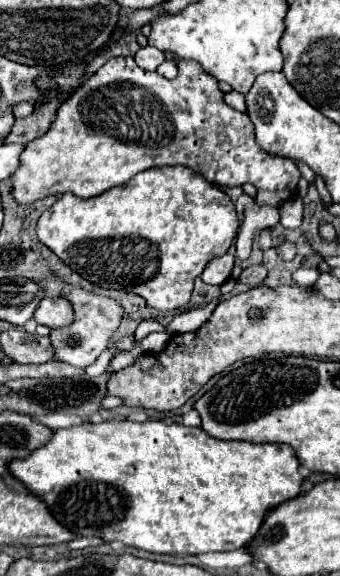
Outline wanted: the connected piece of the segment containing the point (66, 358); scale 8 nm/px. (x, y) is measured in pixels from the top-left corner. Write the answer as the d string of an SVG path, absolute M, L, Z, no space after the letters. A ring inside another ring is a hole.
M51 274L51 276L47 276L43 280L43 288L45 288L47 296L69 300L69 304L73 306L73 312L75 312L73 324L69 324L65 328L51 330L51 334L49 334L53 350L55 350L55 358L63 360L63 362L69 362L69 364L73 364L77 368L91 366L97 360L97 356L107 348L113 332L119 328L121 318L123 318L123 306L113 298L99 296L99 294L95 294L91 290L85 290L81 286L75 286L75 284L67 284L55 274ZM71 338L75 342L69 342Z

